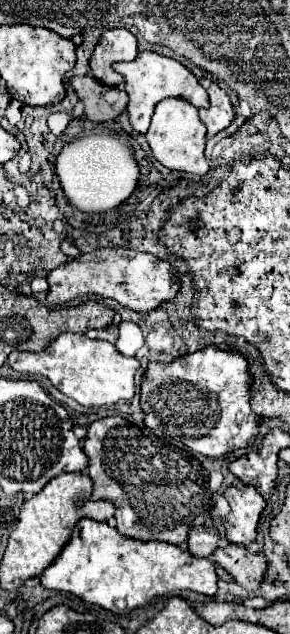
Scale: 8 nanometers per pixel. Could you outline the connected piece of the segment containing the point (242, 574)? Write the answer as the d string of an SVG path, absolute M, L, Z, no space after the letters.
M228 544L218 548L214 554L214 562L220 564L236 582L240 582L246 590L256 590L262 574L266 570L266 558L258 554L250 554L246 546Z

